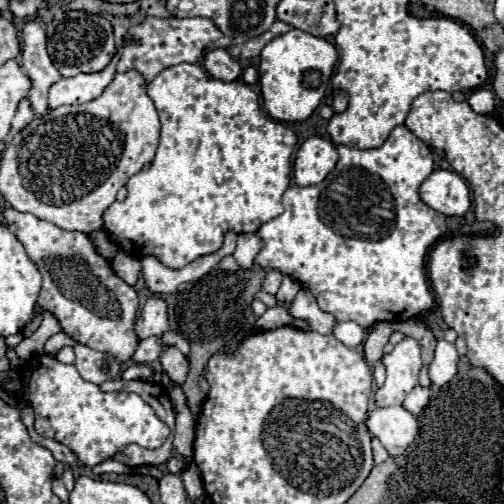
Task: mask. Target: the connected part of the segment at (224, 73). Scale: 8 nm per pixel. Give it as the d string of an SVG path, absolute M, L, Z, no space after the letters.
M217 48L205 54L205 70L217 80L237 80L241 76L241 66L229 56L227 50Z

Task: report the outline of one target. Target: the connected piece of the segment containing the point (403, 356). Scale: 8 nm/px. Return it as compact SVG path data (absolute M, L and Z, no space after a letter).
M413 338L399 342L393 352L383 354L381 362L385 364L387 378L381 388L375 392L377 406L401 406L405 396L417 384L417 374L421 368L421 346Z

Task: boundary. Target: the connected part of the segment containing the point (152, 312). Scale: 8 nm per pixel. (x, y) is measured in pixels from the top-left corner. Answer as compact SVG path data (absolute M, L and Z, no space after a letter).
M149 296L141 310L141 318L135 324L135 332L143 340L149 336L161 336L165 330L169 330L167 302L159 296Z

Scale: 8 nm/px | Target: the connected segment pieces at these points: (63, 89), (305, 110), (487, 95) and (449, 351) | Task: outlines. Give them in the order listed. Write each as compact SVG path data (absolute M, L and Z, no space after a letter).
M119 52L111 60L111 64L97 74L77 74L73 78L61 78L59 82L55 82L49 88L49 108L59 108L65 104L85 104L97 98L103 92L103 88L113 80L117 60Z
M293 28L287 34L273 38L263 48L261 64L258 66L261 97L269 116L281 122L307 120L325 96L337 58L339 56L333 42L307 34L303 30Z
M475 90L467 102L477 114L491 114L493 112L493 94L489 90Z
M439 340L435 348L435 358L429 366L431 386L441 388L443 384L447 384L457 374L457 360L459 356L457 356L455 346L447 340Z

